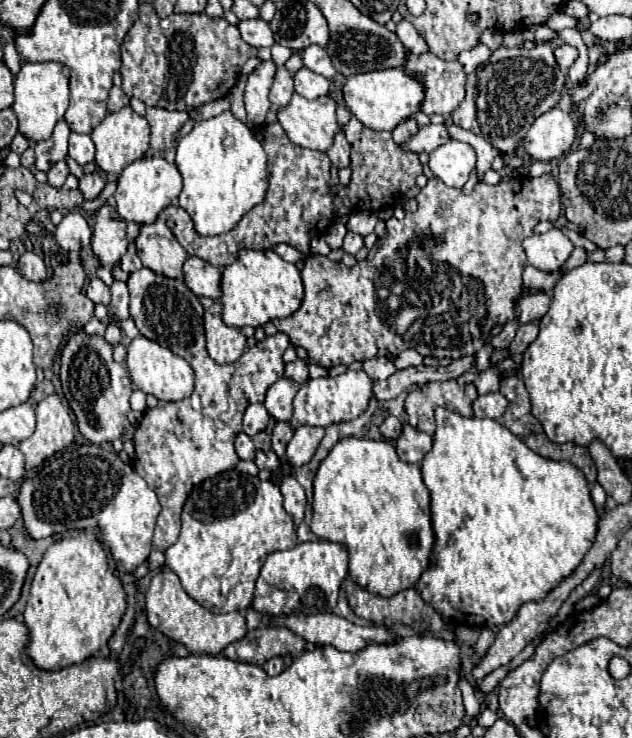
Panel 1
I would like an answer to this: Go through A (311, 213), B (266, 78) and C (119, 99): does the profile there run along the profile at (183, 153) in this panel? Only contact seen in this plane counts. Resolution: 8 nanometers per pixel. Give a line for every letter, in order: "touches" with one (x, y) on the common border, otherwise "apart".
A: touches (244, 214)
B: touches (250, 128)
C: apart

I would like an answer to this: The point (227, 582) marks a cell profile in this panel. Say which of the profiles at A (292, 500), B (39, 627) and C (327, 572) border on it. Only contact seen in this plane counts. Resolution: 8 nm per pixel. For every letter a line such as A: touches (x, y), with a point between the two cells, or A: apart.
A: touches (283, 505)
B: apart
C: touches (263, 565)

